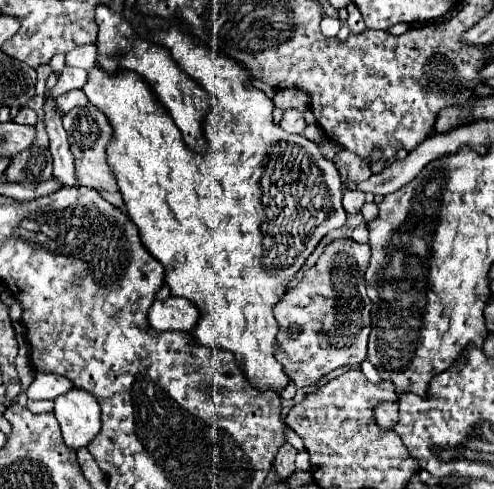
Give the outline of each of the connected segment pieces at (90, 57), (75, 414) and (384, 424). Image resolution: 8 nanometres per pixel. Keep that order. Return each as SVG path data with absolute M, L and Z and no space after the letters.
M83 45L77 47L75 51L69 51L65 55L65 65L95 65L95 57L97 57L97 47L95 45Z
M73 389L55 399L55 417L59 419L63 441L69 449L87 447L101 431L101 407L91 393Z
M383 403L383 405L377 405L375 409L375 417L377 417L377 425L381 429L393 429L395 423L399 421L399 413L397 413L397 405L395 403Z

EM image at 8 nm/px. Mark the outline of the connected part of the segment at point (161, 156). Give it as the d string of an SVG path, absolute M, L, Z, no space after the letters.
M171 25L169 31L149 31L149 39L155 41L155 43L161 43L165 45L167 49L171 49L171 55L177 59L179 67L181 69L187 69L187 75L191 75L203 89L209 91L211 99L215 101L215 109L213 113L207 117L205 121L205 139L207 139L207 145L209 145L209 151L205 155L199 155L199 153L193 153L181 139L181 133L177 129L177 125L171 121L171 117L165 113L165 109L161 109L159 101L155 99L151 87L147 83L143 83L141 77L137 77L135 73L115 73L115 75L109 75L109 73L103 73L103 69L99 69L97 65L89 71L89 81L87 85L83 87L83 93L85 97L89 99L91 105L97 105L105 115L107 119L111 121L111 127L113 127L113 143L109 145L107 149L107 155L109 155L109 165L117 177L117 183L119 183L119 191L123 195L123 201L125 201L125 207L127 207L127 213L131 217L131 221L137 225L139 229L139 235L141 235L141 243L143 247L151 253L151 257L155 257L163 269L165 269L165 283L169 285L171 289L171 295L173 297L183 297L183 299L189 299L193 305L197 305L199 309L199 323L193 327L191 331L191 337L195 341L195 345L205 345L213 351L231 351L235 355L235 361L239 365L239 369L243 371L243 375L247 377L247 381L251 381L251 387L255 389L263 389L263 391L275 391L275 393L281 393L287 383L289 383L289 377L287 373L283 371L283 365L275 359L275 349L277 349L277 333L279 333L279 325L273 317L273 307L279 303L279 299L287 293L287 283L297 275L297 271L303 267L303 263L307 261L307 257L313 253L313 249L317 247L317 243L333 229L339 229L345 219L347 219L347 213L341 205L341 199L343 199L343 183L341 183L341 177L337 173L337 167L323 159L317 145L309 139L305 139L303 135L291 135L287 131L283 131L279 125L273 123L273 101L257 87L253 87L251 83L251 77L247 73L247 69L239 69L239 65L235 65L235 61L231 61L229 57L213 57L205 47L199 47L195 45L195 41L191 39L191 35L183 29L183 25Z

